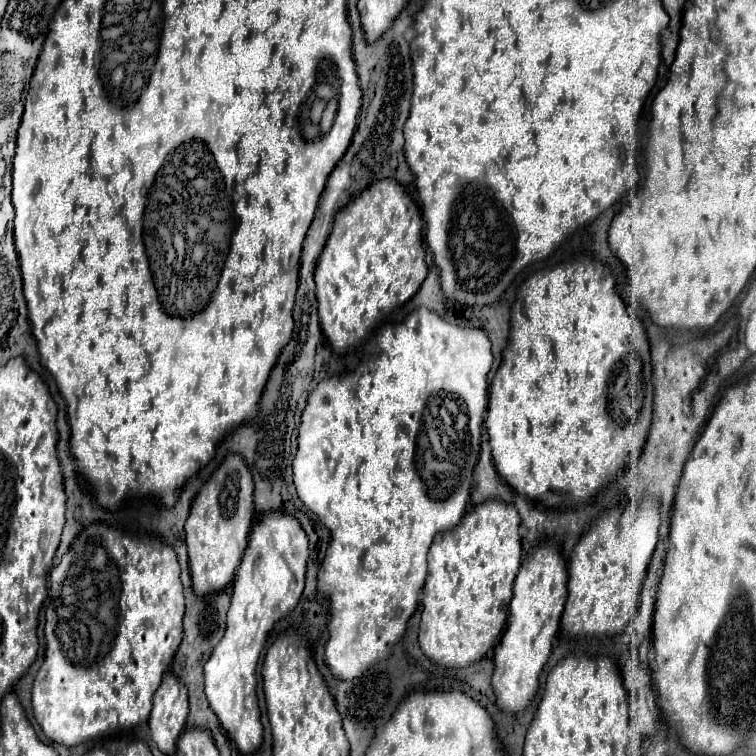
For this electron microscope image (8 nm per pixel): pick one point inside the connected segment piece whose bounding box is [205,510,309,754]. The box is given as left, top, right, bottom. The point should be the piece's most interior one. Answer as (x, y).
(269, 581)

